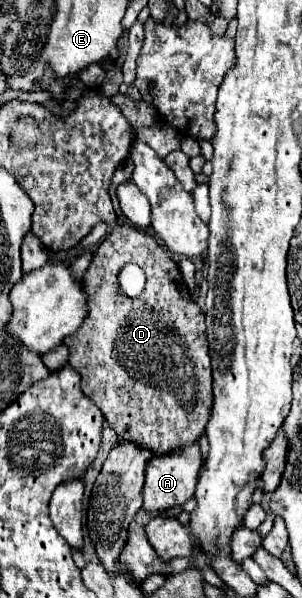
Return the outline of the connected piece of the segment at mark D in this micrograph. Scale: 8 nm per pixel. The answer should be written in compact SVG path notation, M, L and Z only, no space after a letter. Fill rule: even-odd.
M117 225L93 251L91 265L83 275L83 291L87 295L89 315L63 343L69 347L69 365L81 375L85 395L101 409L121 441L125 439L149 449L153 455L167 455L193 445L205 433L213 409L211 357L205 337L205 315L191 299L171 253L159 247L151 235L127 225ZM125 263L137 263L147 277L145 291L135 299L123 295L117 283L117 273Z

